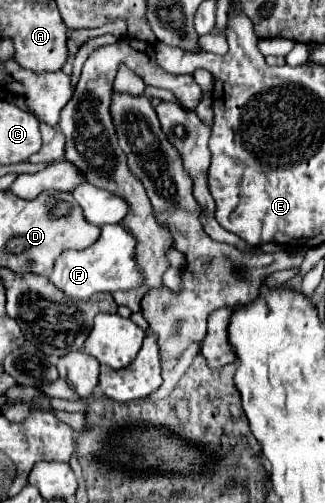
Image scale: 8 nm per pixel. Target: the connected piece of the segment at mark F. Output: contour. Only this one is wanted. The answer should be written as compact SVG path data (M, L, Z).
M103 225L99 239L83 251L63 251L55 261L49 281L67 297L89 299L101 291L127 291L143 283L143 273L135 261L135 241L119 225Z

